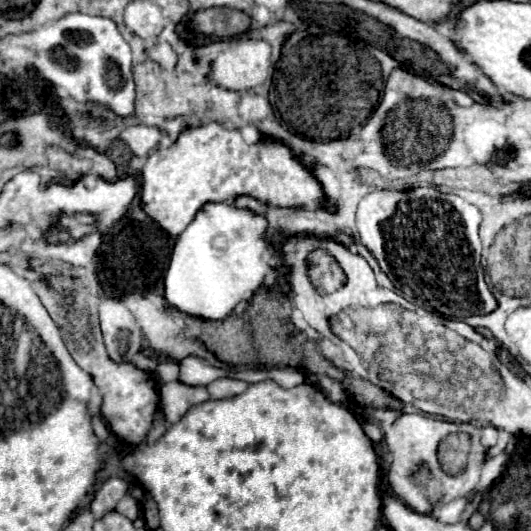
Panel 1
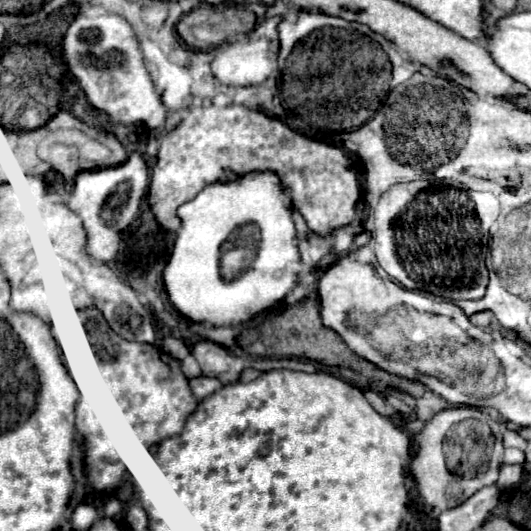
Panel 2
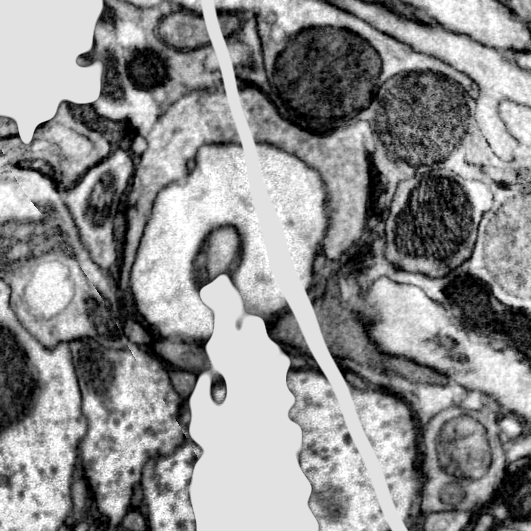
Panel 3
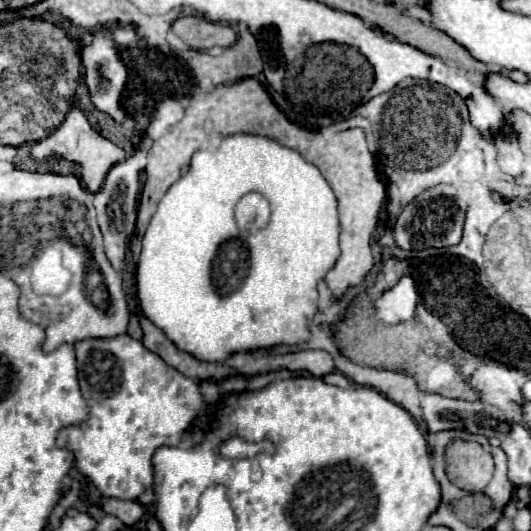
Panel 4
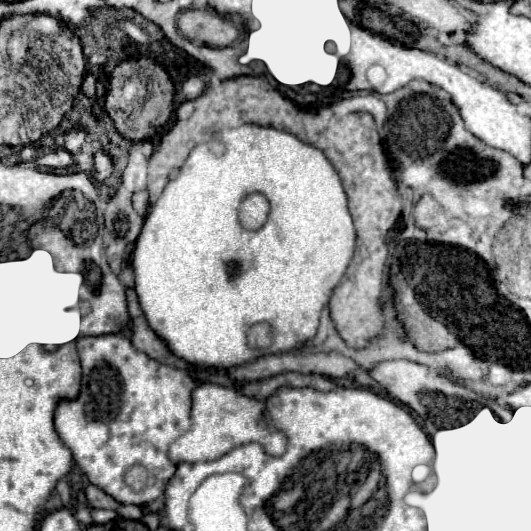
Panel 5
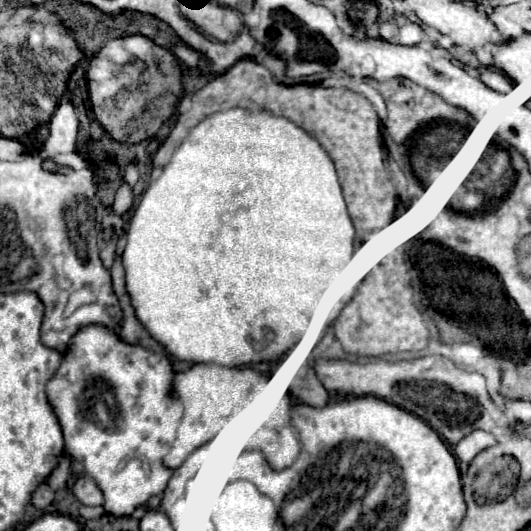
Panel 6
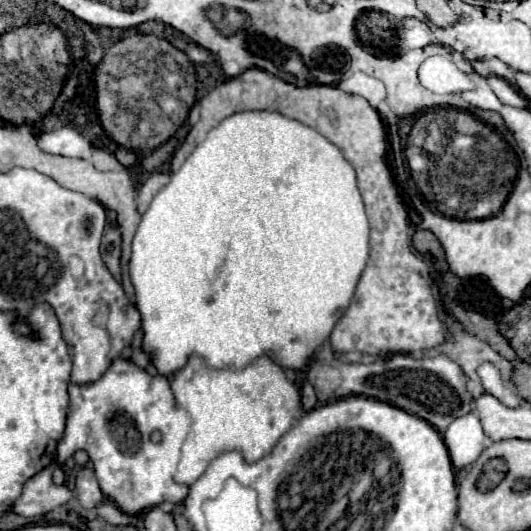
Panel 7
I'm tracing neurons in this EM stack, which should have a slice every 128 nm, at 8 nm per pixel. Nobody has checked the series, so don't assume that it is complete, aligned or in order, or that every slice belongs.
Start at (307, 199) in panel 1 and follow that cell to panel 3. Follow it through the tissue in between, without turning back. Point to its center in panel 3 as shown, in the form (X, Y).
(203, 117)

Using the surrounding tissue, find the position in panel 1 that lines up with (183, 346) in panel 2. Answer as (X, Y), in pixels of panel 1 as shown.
(173, 351)

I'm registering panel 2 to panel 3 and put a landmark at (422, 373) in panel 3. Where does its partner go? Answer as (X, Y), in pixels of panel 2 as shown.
(429, 377)

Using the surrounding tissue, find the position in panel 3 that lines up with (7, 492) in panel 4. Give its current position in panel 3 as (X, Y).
(8, 500)

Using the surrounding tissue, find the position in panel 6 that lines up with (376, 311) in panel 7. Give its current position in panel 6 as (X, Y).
(380, 314)

